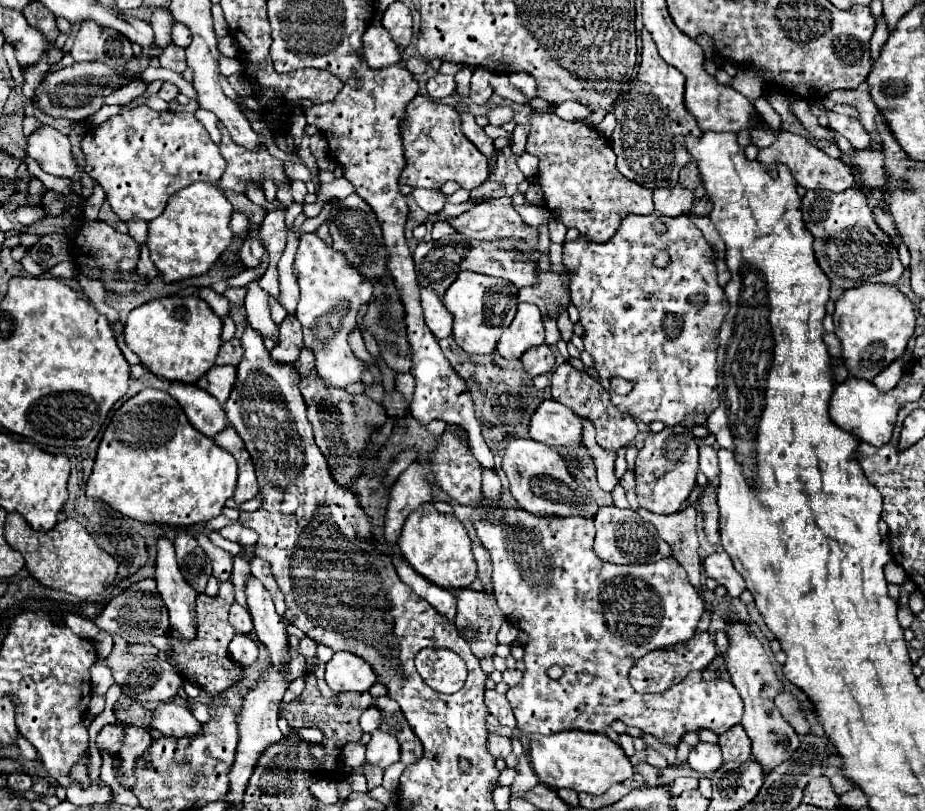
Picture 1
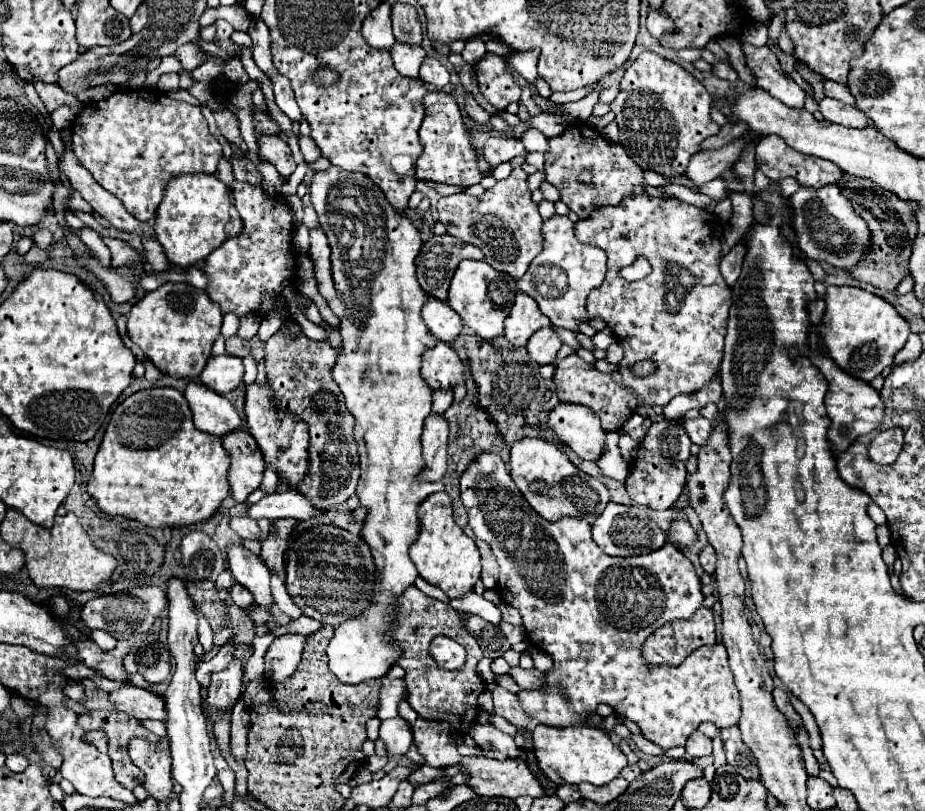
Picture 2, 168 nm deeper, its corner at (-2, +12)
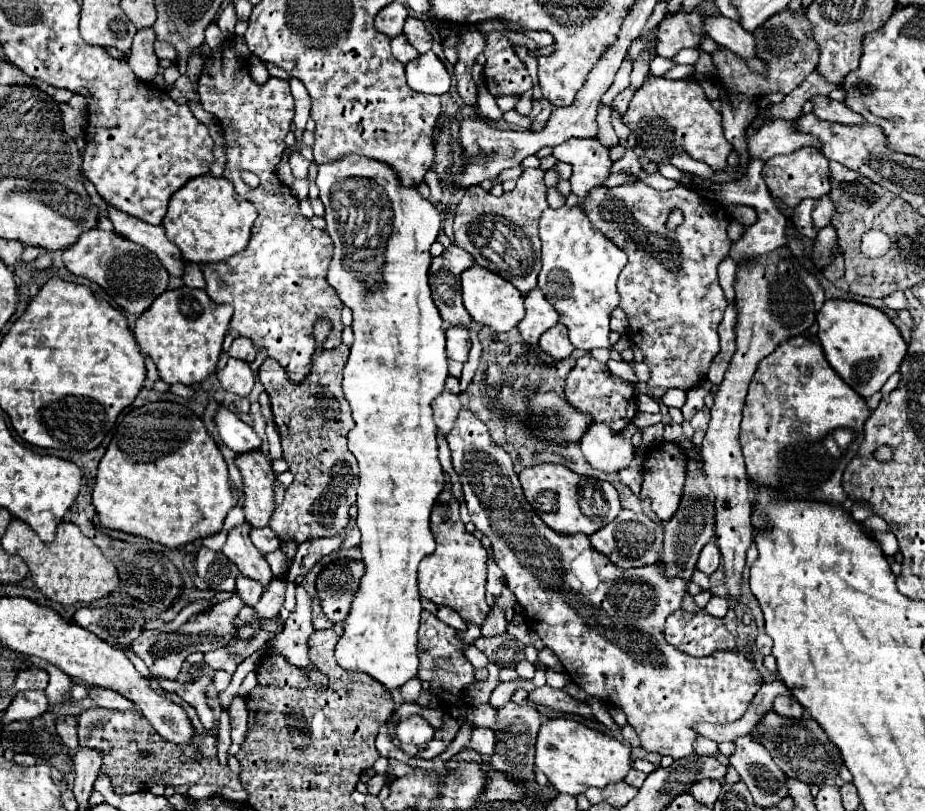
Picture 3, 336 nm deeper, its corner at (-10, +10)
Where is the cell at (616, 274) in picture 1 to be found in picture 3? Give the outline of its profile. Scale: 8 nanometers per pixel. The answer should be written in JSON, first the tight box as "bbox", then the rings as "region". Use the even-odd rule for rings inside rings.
{"bbox":[585,182,731,400],"region":[[[635,182],[617,188],[593,188],[585,198],[585,214],[593,226],[601,230],[601,234],[613,240],[615,246],[629,256],[617,282],[617,292],[621,296],[619,308],[627,314],[629,320],[627,338],[641,348],[645,356],[643,362],[651,370],[647,382],[649,394],[655,400],[661,400],[663,394],[671,388],[691,390],[699,386],[703,380],[707,380],[709,366],[721,350],[717,328],[723,320],[727,300],[717,280],[717,266],[723,258],[729,256],[731,248],[731,240],[727,236],[727,226],[731,220],[725,208],[689,188],[659,192],[643,182]],[[673,208],[683,210],[685,222],[675,232],[667,232],[665,222]]]}

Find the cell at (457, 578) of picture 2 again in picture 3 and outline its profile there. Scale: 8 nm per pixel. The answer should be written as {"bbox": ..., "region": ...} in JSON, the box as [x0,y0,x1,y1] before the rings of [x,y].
{"bbox":[419,486,489,626],"region":[[[449,486],[435,500],[431,512],[431,532],[435,536],[437,548],[419,564],[419,594],[435,604],[447,604],[455,608],[465,622],[481,626],[489,612],[489,604],[485,600],[487,550],[481,540],[465,530],[465,524],[459,518],[459,502],[455,500]]]}

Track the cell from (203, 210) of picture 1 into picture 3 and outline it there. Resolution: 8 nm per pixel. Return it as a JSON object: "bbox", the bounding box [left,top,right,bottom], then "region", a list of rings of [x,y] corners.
{"bbox":[163,174,255,266],"region":[[[205,174],[189,180],[171,196],[167,214],[163,218],[163,228],[167,232],[167,238],[173,240],[181,250],[185,262],[203,266],[209,262],[227,260],[241,252],[251,238],[255,218],[255,206],[239,198],[227,178]]]}

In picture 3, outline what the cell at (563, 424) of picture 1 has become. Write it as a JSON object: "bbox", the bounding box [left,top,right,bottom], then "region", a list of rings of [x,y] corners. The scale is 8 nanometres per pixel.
{"bbox":[579,422,633,472],"region":[[[597,422],[585,430],[579,448],[585,454],[587,462],[603,472],[619,472],[627,468],[633,458],[631,442],[621,434],[609,430],[609,426]]]}

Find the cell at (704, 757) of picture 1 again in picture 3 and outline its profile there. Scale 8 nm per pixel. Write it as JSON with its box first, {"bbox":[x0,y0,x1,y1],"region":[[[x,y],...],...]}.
{"bbox":[695,736,717,756],"region":[[[699,736],[695,740],[695,752],[699,756],[715,756],[717,754],[717,742],[713,742],[711,738],[705,738],[705,736]]]}

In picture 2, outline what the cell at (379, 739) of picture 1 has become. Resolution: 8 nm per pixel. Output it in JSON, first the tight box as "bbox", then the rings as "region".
{"bbox":[379,716,413,754],"region":[[[401,716],[383,720],[379,738],[387,744],[389,754],[405,754],[409,750],[409,746],[413,744],[411,726],[409,726],[409,722],[401,720]]]}

